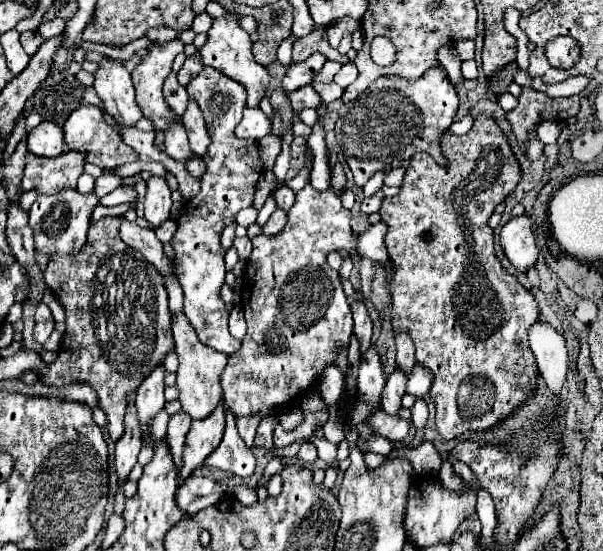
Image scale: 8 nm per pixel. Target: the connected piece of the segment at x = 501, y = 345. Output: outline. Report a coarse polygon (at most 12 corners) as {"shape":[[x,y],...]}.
{"shape":[[493,118],[411,158],[379,212],[445,440],[527,398],[535,298],[487,220],[519,164]]}

